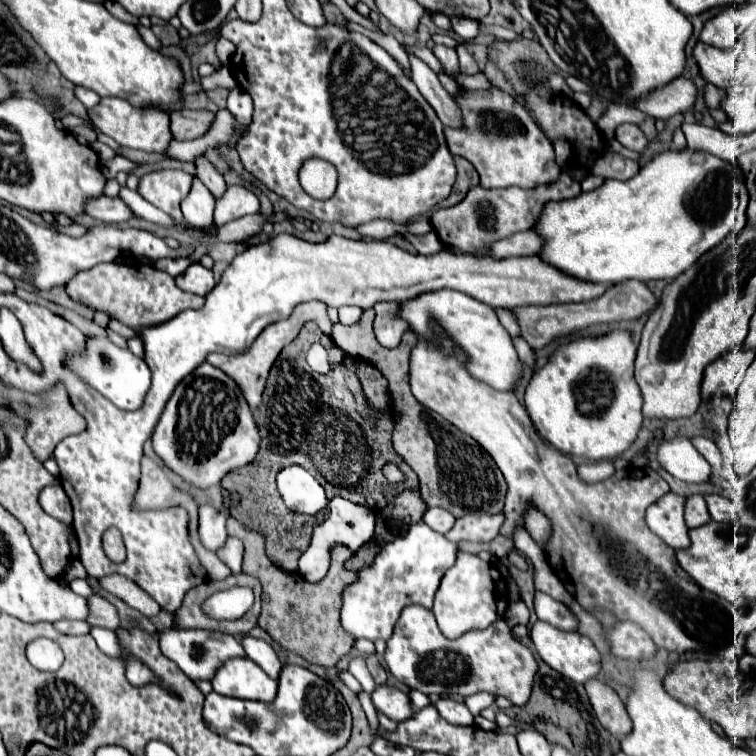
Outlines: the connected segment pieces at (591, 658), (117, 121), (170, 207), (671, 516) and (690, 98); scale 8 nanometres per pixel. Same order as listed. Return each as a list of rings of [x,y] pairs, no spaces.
[[[538,620],[538,622],[532,626],[532,630],[530,630],[530,638],[532,638],[534,646],[536,646],[538,656],[540,656],[550,668],[554,668],[554,670],[560,672],[562,676],[570,678],[572,682],[582,682],[582,684],[584,684],[586,680],[594,678],[594,676],[600,672],[600,662],[602,662],[600,652],[596,650],[594,642],[592,642],[588,636],[580,634],[580,632],[564,632],[564,630],[560,630],[560,628],[550,626],[548,622],[540,622],[540,620]]]
[[[102,98],[100,104],[96,104],[96,108],[88,110],[88,118],[102,134],[114,138],[120,146],[126,146],[126,148],[164,154],[172,142],[170,118],[168,114],[160,114],[160,110],[136,110],[124,100]]]
[[[158,170],[150,172],[140,178],[138,192],[156,208],[170,214],[180,226],[178,229],[185,232],[184,224],[187,224],[180,210],[182,198],[188,196],[192,188],[192,176],[180,170]]]
[[[668,492],[646,510],[646,524],[672,548],[686,548],[688,526],[684,522],[684,498]]]
[[[680,76],[674,82],[670,82],[668,86],[656,90],[656,94],[650,94],[648,98],[644,98],[644,102],[634,102],[632,106],[636,106],[638,110],[650,114],[652,118],[672,118],[676,114],[688,112],[698,96],[698,88],[692,80]]]

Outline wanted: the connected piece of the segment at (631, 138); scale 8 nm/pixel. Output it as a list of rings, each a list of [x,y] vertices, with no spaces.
[[[620,124],[620,126],[616,128],[616,140],[618,140],[622,146],[626,146],[626,148],[630,148],[630,150],[636,150],[636,152],[640,152],[640,154],[648,148],[648,138],[646,138],[646,134],[640,130],[640,126],[636,126],[636,124]]]

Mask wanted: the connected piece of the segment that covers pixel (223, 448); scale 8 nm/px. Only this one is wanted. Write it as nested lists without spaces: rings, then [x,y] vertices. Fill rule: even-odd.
[[[204,362],[176,386],[166,402],[152,434],[152,446],[172,472],[188,484],[206,490],[230,470],[252,462],[260,446],[260,434],[238,386],[222,370]]]

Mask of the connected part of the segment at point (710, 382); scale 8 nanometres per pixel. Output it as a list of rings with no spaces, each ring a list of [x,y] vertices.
[[[740,348],[730,350],[716,362],[712,362],[704,370],[704,380],[702,380],[702,402],[716,398],[716,396],[728,396],[736,398],[738,386],[744,380],[744,374],[748,366],[754,360],[752,354],[744,354]]]

